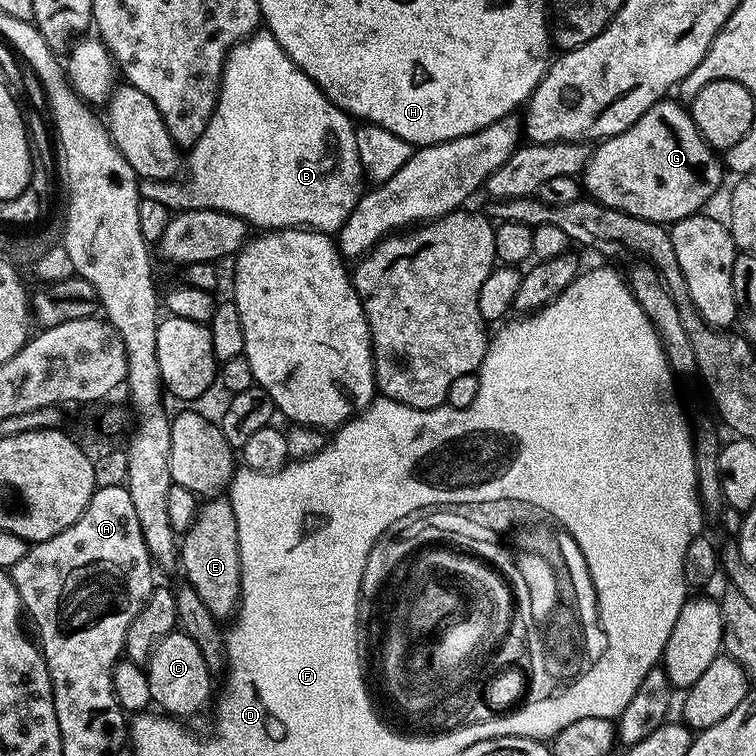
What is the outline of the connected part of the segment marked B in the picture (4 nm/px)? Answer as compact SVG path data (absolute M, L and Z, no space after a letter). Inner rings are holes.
M260 30L249 36L247 40L240 40L229 50L228 57L224 60L224 72L220 75L220 92L216 95L216 105L212 111L210 122L206 126L202 138L198 138L198 142L192 145L187 153L186 176L188 172L188 181L185 184L175 184L163 180L140 180L141 197L154 198L158 202L165 204L170 210L213 208L219 212L229 212L235 216L244 217L249 225L256 227L257 224L260 227L257 229L260 230L307 228L329 234L339 233L340 227L346 222L346 218L350 218L350 214L355 210L356 205L360 203L361 195L366 188L366 177L358 158L357 125L354 123L353 117L347 114L337 114L335 111L330 110L327 103L320 102L320 105L316 105L311 104L308 100L323 101L322 90L289 58L286 50L282 50L282 46L278 46L278 42L274 39L271 32ZM244 124L272 124L272 140L264 140L264 144L268 144L268 148L264 148L264 144L260 144L260 148L252 148L252 144L256 144L256 140L244 140ZM236 140L244 140L244 148L236 148ZM264 160L268 160L268 164L272 164L272 212L268 212L268 208L264 208L264 200L268 200L268 188L264 188L264 176L268 176L268 164L264 164Z

